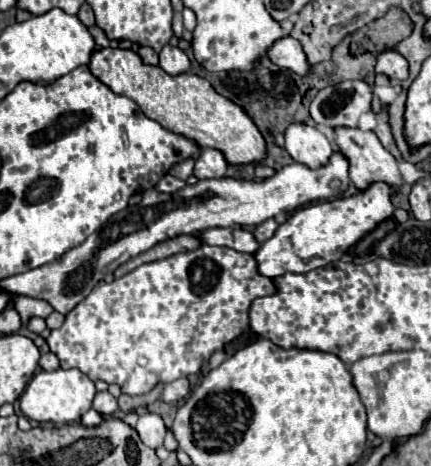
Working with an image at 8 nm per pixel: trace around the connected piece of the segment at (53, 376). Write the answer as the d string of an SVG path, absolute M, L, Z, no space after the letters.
M55 369L55 371L37 371L33 379L27 383L23 395L21 395L21 411L25 417L35 419L39 423L53 421L53 423L73 423L79 421L83 413L91 409L93 397L97 389L95 383L81 373L79 369Z

